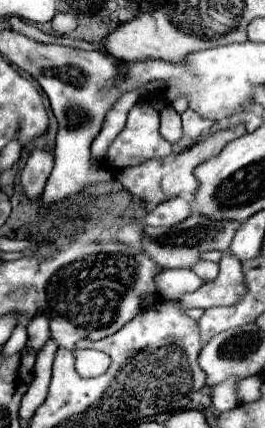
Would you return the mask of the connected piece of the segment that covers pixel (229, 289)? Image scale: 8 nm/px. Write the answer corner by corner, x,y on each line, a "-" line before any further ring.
225,252
219,266
221,266
221,272
215,280
203,284
193,294
185,294
183,298
179,298
183,308
231,306
245,296
247,284
245,284
245,276
241,272
241,262
237,258
231,258

